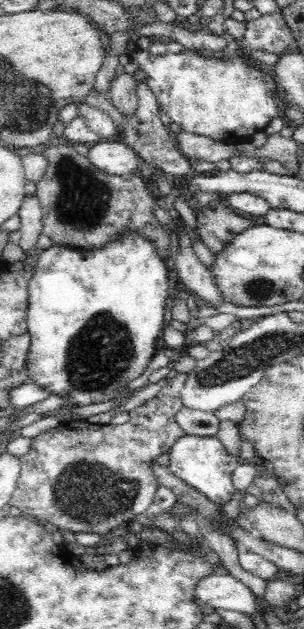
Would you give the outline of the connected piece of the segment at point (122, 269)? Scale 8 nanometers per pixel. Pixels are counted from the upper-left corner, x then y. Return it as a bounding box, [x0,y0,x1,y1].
[25,234,170,407]

